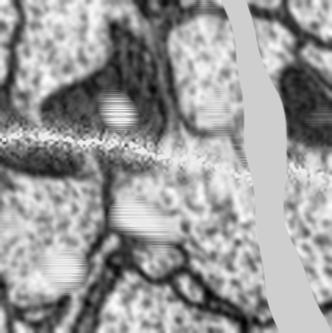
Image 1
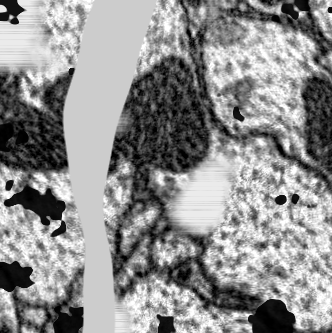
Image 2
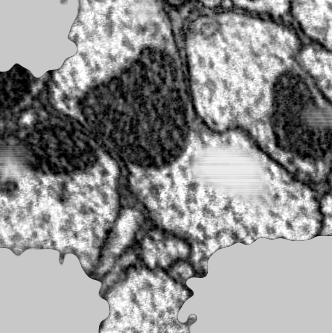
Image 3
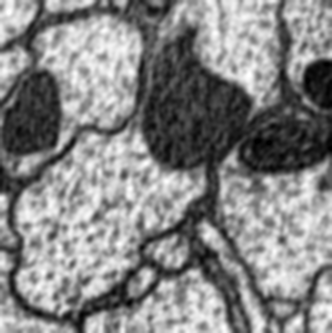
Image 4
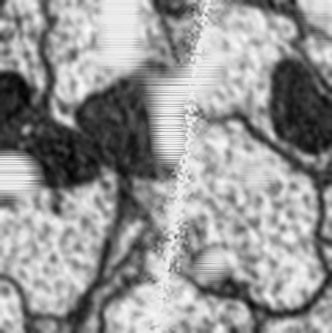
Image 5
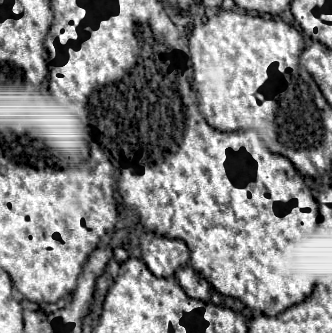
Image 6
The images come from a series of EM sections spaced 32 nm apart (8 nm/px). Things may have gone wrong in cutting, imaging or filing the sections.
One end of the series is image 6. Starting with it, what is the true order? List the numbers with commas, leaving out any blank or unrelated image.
6, 1, 4, 3, 5, 2

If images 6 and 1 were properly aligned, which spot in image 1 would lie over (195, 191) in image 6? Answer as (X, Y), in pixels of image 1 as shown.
(191, 195)

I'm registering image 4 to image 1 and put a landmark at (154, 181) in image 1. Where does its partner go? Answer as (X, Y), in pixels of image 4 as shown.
(168, 176)

